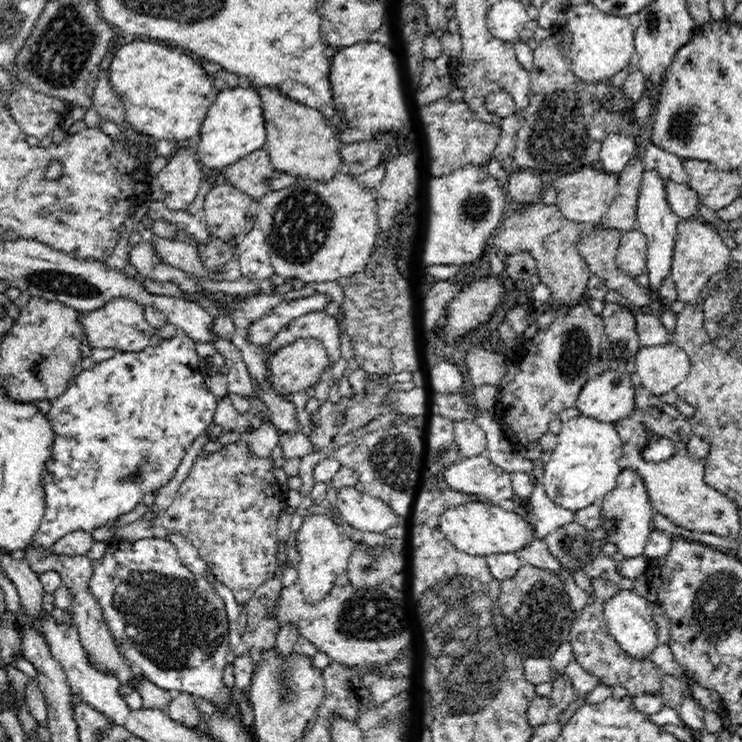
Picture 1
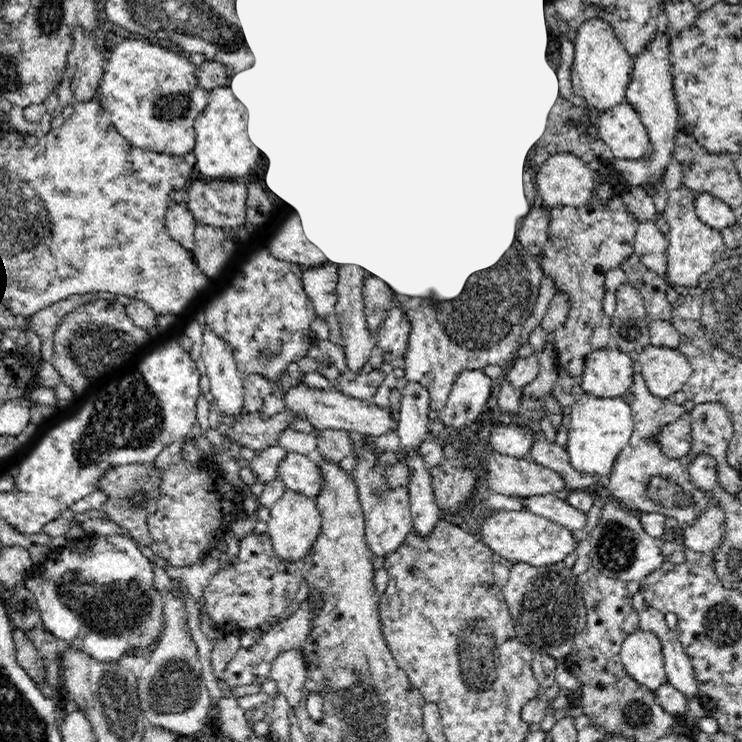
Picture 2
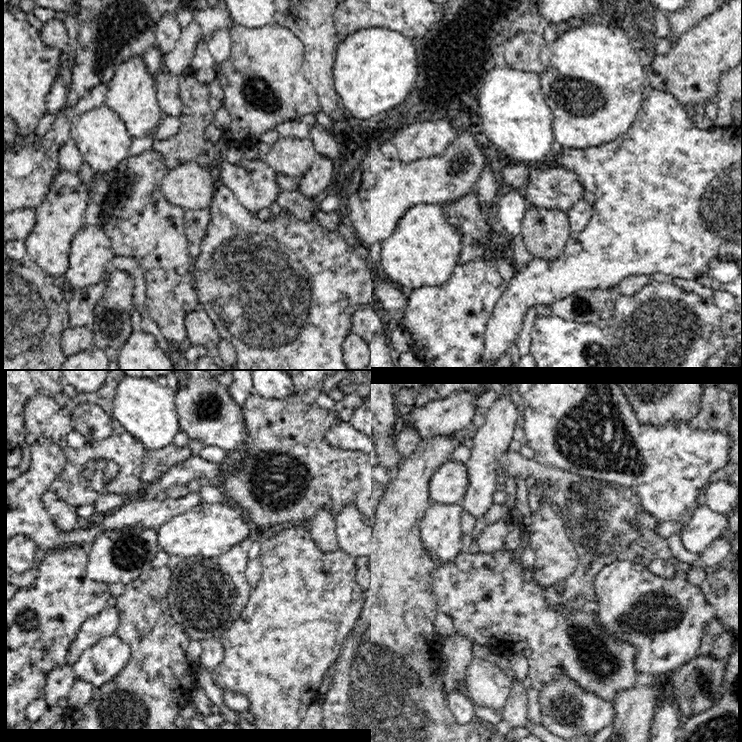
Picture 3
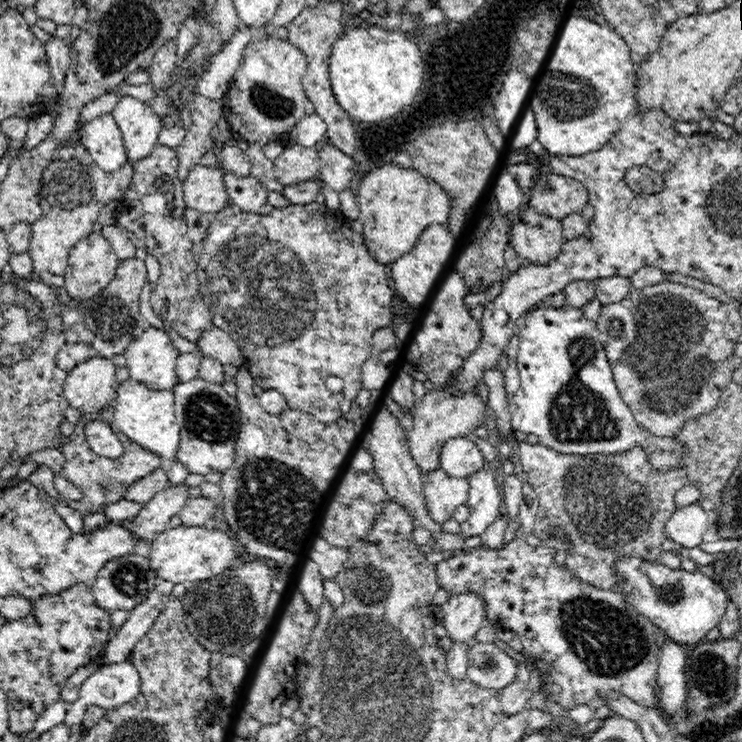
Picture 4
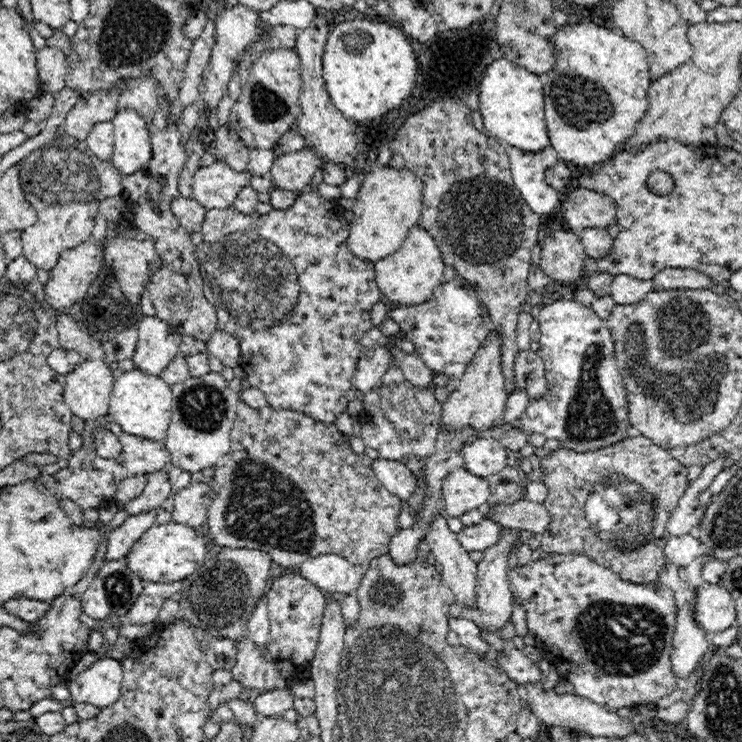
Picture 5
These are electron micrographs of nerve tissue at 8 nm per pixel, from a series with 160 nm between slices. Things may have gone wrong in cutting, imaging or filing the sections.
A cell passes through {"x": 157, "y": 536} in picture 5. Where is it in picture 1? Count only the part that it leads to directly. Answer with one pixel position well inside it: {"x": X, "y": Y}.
{"x": 477, "y": 529}

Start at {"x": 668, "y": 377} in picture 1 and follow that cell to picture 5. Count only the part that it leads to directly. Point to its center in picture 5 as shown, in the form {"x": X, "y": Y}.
{"x": 89, "y": 391}

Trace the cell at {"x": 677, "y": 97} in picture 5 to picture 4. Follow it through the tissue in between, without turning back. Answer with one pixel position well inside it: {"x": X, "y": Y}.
{"x": 702, "y": 57}

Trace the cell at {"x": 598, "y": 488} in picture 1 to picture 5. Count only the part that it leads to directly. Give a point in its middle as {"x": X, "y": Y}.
{"x": 141, "y": 404}

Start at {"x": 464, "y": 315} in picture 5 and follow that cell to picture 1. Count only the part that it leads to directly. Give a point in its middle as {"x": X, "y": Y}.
{"x": 318, "y": 326}

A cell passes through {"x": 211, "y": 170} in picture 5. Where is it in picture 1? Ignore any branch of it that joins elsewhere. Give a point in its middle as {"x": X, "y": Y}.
{"x": 582, "y": 196}

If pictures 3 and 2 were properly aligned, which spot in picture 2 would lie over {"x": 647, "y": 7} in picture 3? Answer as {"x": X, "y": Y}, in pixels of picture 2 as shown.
{"x": 96, "y": 16}

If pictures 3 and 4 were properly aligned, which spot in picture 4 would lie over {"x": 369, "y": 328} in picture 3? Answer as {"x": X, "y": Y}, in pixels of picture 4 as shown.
{"x": 379, "y": 337}

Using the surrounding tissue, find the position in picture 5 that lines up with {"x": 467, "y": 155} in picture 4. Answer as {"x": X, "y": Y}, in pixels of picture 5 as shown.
{"x": 452, "y": 149}

